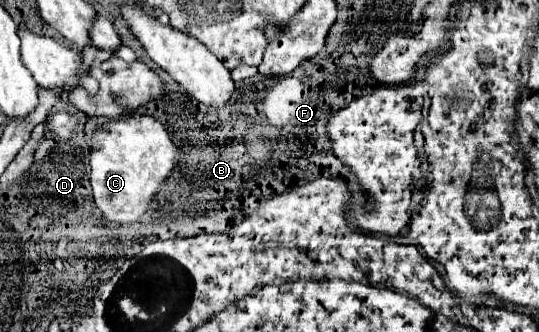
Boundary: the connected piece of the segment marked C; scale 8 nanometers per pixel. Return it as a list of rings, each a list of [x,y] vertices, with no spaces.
[[[134,114],[134,116],[114,120],[108,126],[98,128],[92,136],[92,154],[90,154],[90,166],[92,166],[90,182],[92,182],[92,190],[94,190],[96,208],[104,214],[104,218],[108,222],[112,222],[116,226],[136,222],[150,208],[150,204],[156,198],[162,184],[176,170],[176,166],[180,162],[178,154],[180,154],[180,148],[172,142],[166,128],[158,120],[154,120],[152,116]]]

